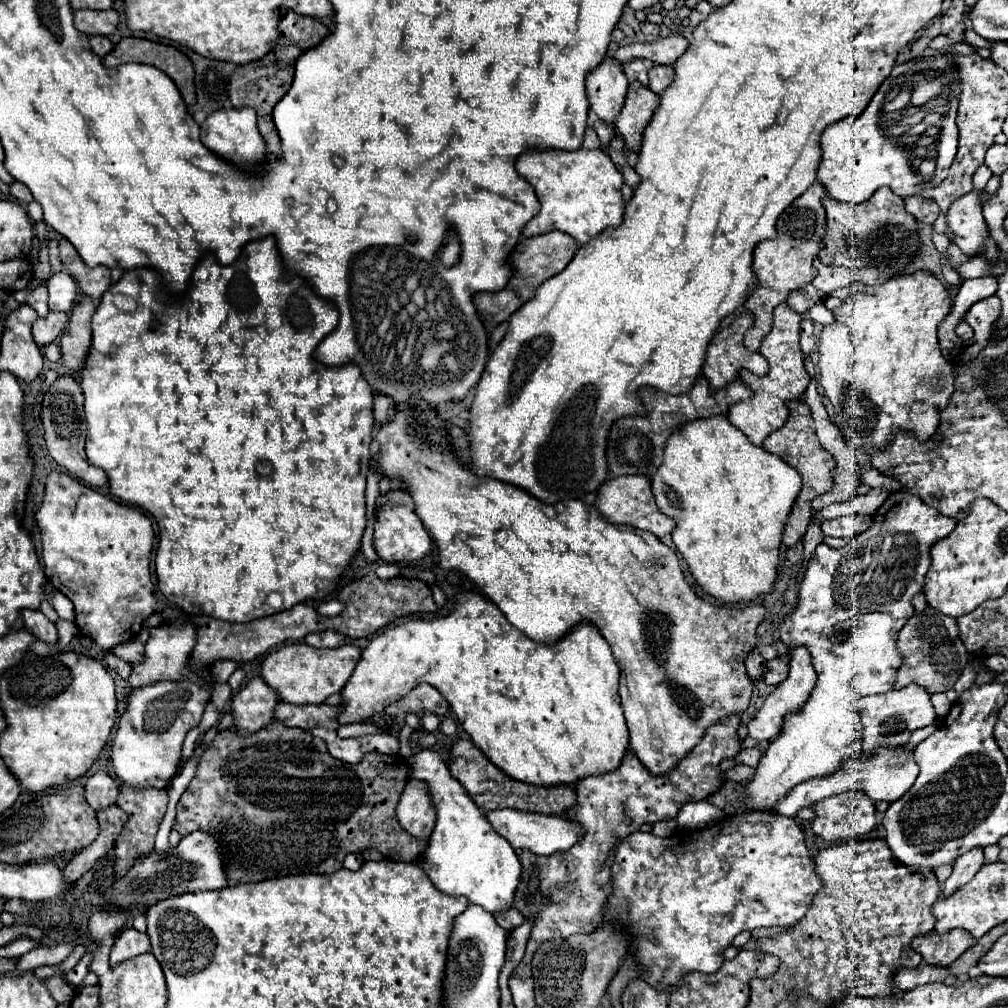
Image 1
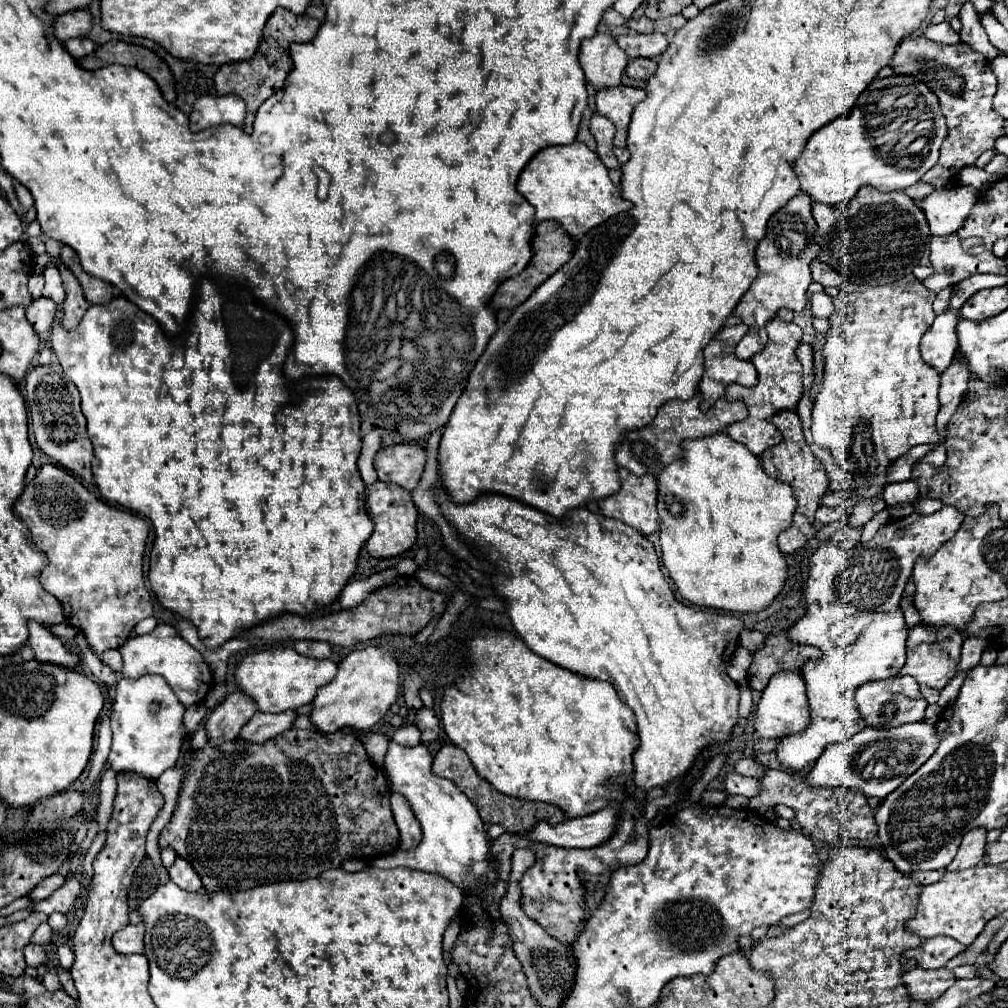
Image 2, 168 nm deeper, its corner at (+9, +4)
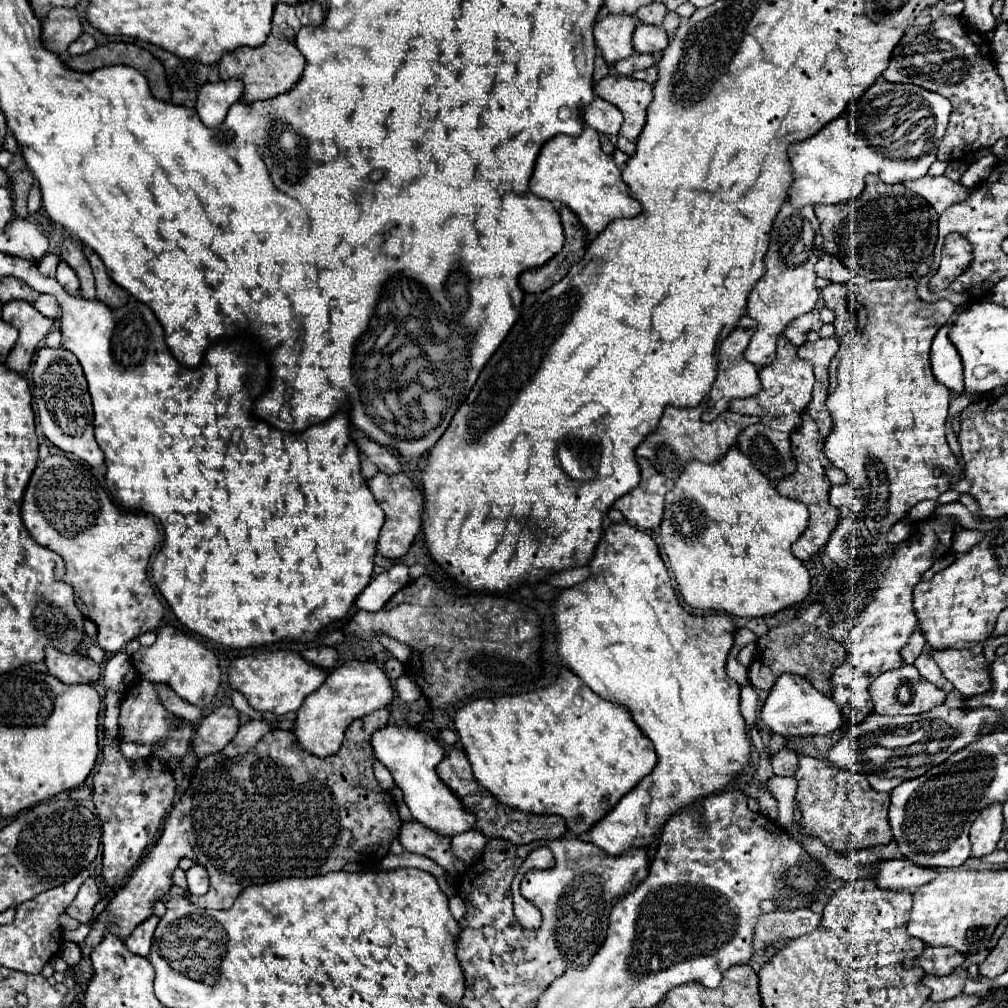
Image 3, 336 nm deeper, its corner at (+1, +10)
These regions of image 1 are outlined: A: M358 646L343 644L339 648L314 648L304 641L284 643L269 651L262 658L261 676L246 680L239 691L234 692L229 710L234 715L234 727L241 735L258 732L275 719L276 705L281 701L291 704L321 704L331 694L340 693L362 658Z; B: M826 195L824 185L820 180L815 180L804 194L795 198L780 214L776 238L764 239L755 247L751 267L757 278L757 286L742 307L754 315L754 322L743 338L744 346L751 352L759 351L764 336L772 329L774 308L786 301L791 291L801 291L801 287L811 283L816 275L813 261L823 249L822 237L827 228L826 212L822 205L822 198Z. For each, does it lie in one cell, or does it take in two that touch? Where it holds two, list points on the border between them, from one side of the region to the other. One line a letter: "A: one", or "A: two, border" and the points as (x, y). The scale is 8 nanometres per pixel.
A: two, border (261, 676), (266, 683), (276, 690), (276, 694), (281, 700)
B: one

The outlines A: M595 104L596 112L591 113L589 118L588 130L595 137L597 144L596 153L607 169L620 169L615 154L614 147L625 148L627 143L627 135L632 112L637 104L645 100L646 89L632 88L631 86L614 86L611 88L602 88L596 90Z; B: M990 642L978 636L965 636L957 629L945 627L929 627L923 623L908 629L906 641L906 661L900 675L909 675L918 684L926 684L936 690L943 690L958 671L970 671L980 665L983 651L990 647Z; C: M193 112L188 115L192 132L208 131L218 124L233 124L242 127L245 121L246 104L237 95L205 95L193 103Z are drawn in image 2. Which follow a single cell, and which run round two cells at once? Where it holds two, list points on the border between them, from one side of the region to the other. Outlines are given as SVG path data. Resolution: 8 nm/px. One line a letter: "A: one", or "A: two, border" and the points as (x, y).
A: two, border (596, 112), (604, 115), (615, 127), (612, 139), (614, 146)
B: two, border (965, 636), (960, 649), (958, 670)
C: one

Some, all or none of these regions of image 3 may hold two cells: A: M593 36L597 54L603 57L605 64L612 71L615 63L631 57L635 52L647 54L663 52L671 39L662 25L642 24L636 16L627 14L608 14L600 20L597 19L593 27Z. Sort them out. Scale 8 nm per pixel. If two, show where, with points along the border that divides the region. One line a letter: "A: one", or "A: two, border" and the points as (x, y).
A: two, border (638, 21), (631, 36), (635, 51)

